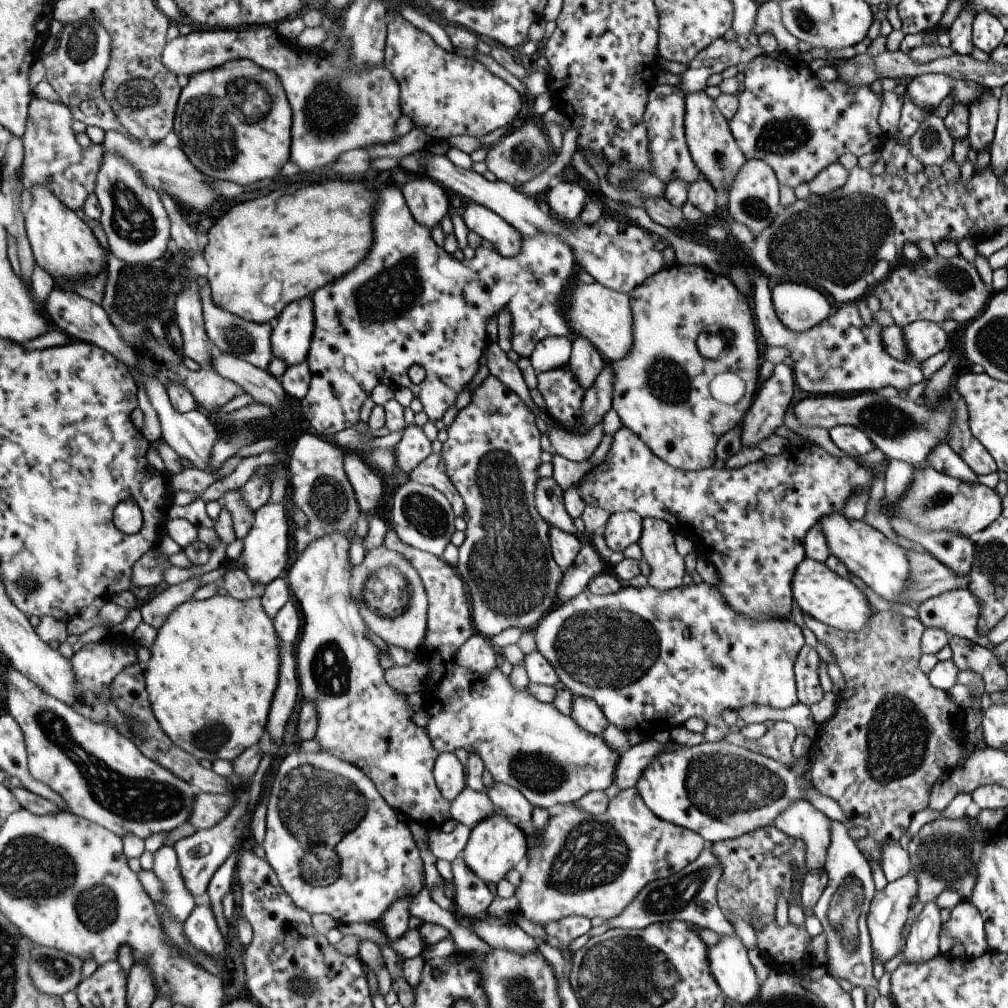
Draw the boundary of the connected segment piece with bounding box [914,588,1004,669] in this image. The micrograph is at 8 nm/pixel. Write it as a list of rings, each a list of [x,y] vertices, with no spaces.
[[[959,588],[935,595],[934,597],[925,599],[920,605],[914,607],[914,609],[916,611],[916,618],[919,619],[919,622],[922,622],[925,629],[941,629],[946,634],[967,639],[971,643],[989,650],[997,660],[999,666],[1004,669],[1004,660],[1001,660],[1000,656],[997,656],[995,646],[987,640],[986,636],[976,633],[975,627],[979,605],[978,600],[967,588]]]

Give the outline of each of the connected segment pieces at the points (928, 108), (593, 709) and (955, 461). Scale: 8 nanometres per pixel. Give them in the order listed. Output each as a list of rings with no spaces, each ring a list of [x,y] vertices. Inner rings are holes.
[[[925,73],[913,77],[905,90],[917,108],[931,114],[939,102],[949,94],[952,84],[952,78],[943,73]]]
[[[573,695],[570,717],[573,722],[588,735],[601,736],[607,726],[607,719],[595,701]]]
[[[939,442],[928,454],[928,463],[941,474],[967,484],[975,484],[977,475],[955,454],[945,442]]]

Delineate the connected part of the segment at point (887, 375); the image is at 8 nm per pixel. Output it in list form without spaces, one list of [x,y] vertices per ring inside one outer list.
[[[753,264],[749,265],[754,271],[751,290],[751,312],[760,344],[765,347],[788,348],[788,354],[793,360],[792,375],[794,381],[803,392],[815,394],[815,396],[833,396],[833,394],[847,394],[852,390],[858,393],[873,392],[883,388],[883,386],[893,386],[895,390],[900,391],[907,390],[912,385],[917,385],[925,380],[917,364],[895,360],[884,351],[882,339],[880,338],[882,327],[873,322],[867,327],[863,326],[854,303],[847,303],[841,306],[833,316],[827,317],[819,325],[815,325],[802,333],[794,333],[785,328],[774,313],[770,289],[767,285],[768,277],[757,270]]]

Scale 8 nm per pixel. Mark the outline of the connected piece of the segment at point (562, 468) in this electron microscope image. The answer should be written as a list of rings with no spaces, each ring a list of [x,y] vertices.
[[[603,435],[593,454],[581,462],[568,461],[565,457],[559,456],[552,452],[550,460],[552,479],[564,493],[568,488],[575,487],[578,481],[594,466],[604,459],[610,446],[611,435]]]

